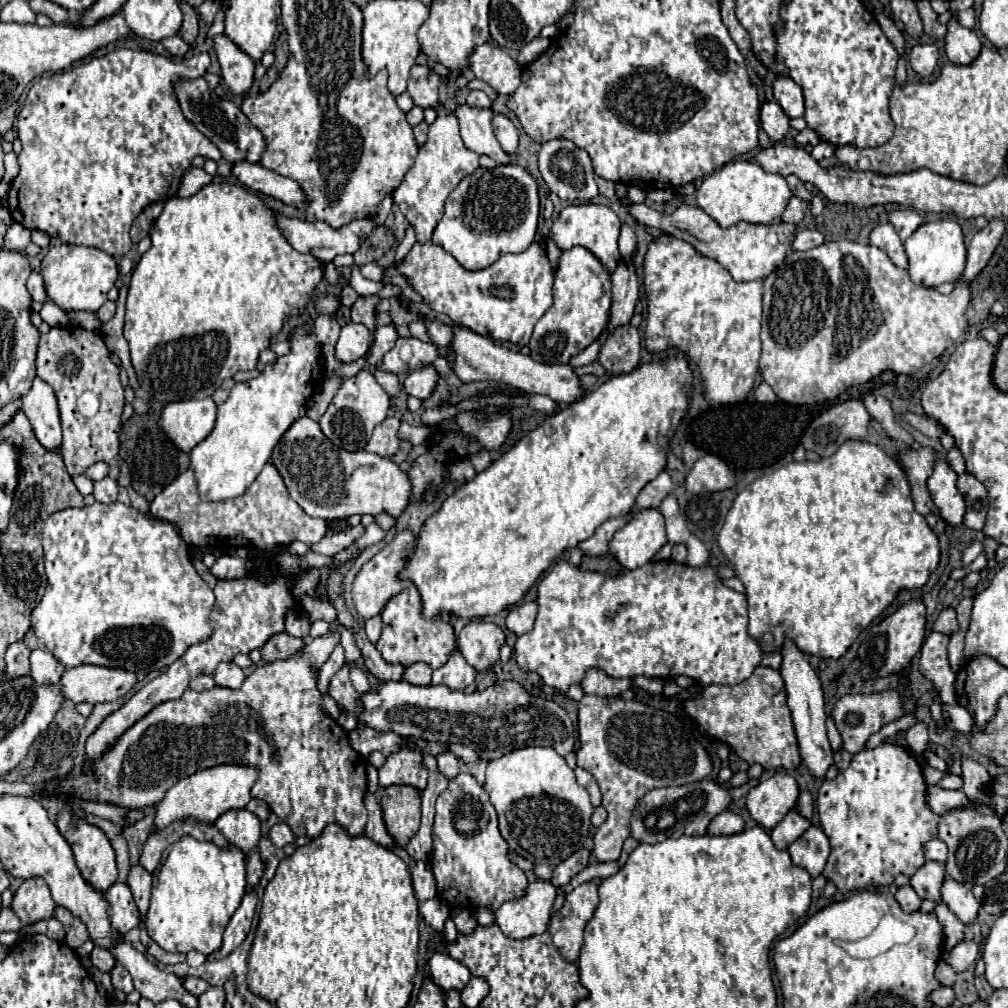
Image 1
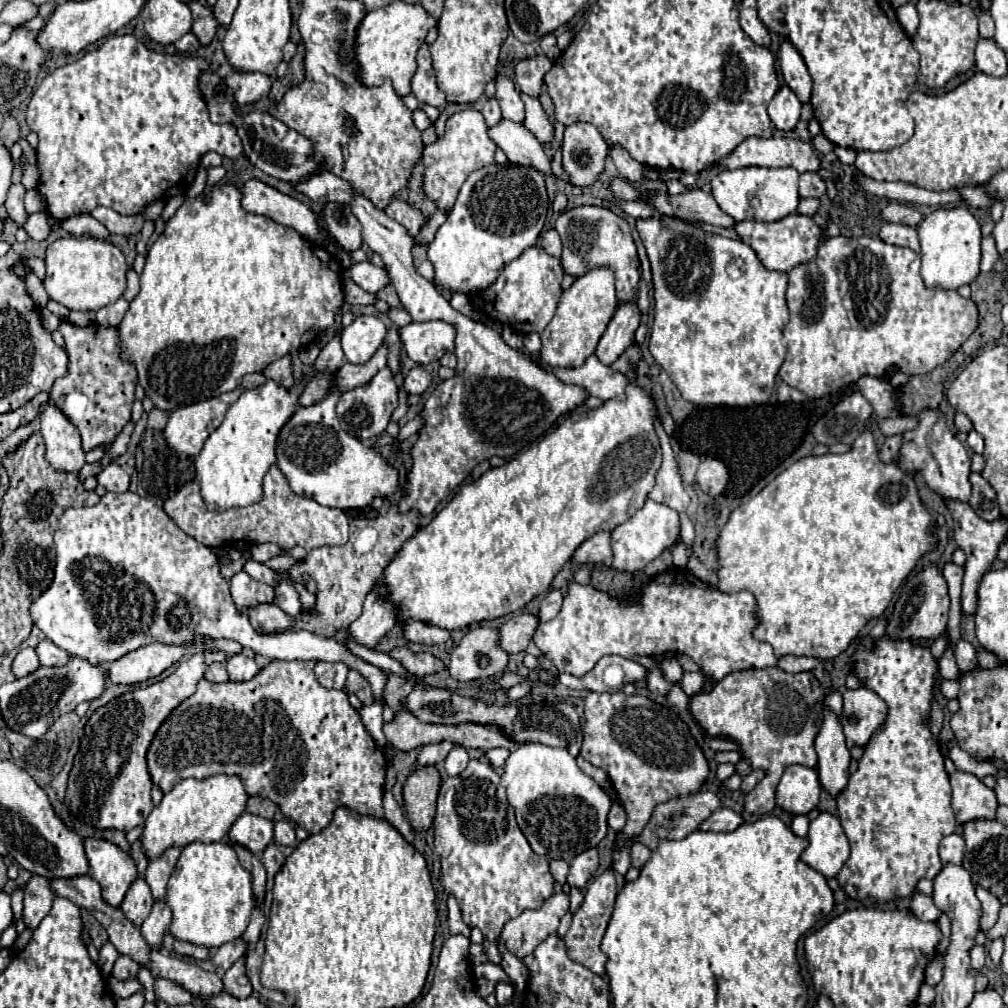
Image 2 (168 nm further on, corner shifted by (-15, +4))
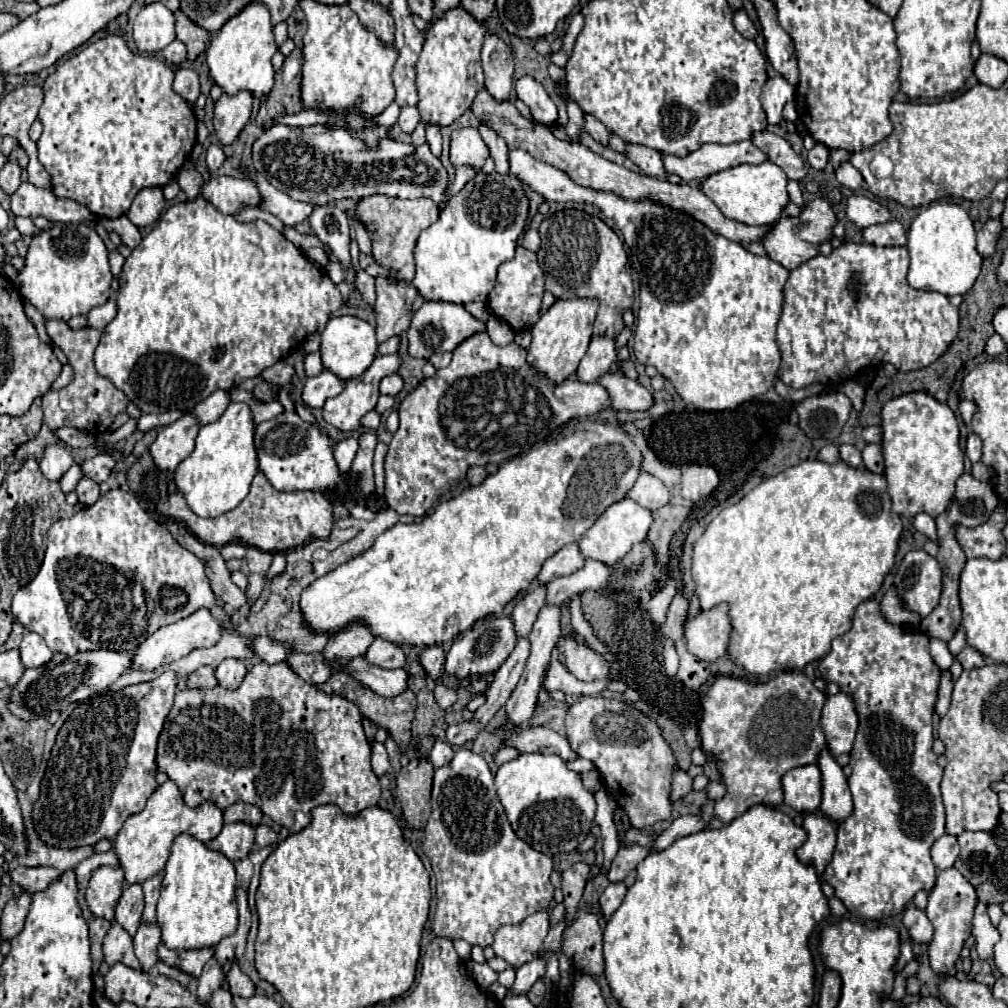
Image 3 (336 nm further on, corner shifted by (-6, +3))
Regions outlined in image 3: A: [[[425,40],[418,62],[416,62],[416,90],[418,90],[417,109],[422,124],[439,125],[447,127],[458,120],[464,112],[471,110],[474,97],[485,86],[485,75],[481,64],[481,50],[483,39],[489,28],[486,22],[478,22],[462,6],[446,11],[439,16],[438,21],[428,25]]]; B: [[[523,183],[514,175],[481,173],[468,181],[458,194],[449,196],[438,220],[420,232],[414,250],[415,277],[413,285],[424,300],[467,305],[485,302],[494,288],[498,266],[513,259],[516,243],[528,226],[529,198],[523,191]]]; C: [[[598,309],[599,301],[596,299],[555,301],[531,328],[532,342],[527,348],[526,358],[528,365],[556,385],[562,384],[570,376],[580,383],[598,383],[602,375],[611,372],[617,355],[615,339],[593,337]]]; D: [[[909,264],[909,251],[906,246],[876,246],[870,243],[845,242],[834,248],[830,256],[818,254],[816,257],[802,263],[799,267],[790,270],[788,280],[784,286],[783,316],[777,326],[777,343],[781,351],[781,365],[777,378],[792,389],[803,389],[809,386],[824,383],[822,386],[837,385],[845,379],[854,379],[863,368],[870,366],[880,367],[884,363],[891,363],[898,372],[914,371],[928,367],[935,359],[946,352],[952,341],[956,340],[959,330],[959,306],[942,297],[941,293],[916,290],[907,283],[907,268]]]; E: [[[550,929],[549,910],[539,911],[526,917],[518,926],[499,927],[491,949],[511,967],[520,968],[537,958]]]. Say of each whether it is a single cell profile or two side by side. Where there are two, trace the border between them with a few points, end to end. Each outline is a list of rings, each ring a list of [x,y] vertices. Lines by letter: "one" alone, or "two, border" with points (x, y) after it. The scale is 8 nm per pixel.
A: one
B: one
C: two, border (593, 337), (589, 341), (573, 375)
D: one
E: one

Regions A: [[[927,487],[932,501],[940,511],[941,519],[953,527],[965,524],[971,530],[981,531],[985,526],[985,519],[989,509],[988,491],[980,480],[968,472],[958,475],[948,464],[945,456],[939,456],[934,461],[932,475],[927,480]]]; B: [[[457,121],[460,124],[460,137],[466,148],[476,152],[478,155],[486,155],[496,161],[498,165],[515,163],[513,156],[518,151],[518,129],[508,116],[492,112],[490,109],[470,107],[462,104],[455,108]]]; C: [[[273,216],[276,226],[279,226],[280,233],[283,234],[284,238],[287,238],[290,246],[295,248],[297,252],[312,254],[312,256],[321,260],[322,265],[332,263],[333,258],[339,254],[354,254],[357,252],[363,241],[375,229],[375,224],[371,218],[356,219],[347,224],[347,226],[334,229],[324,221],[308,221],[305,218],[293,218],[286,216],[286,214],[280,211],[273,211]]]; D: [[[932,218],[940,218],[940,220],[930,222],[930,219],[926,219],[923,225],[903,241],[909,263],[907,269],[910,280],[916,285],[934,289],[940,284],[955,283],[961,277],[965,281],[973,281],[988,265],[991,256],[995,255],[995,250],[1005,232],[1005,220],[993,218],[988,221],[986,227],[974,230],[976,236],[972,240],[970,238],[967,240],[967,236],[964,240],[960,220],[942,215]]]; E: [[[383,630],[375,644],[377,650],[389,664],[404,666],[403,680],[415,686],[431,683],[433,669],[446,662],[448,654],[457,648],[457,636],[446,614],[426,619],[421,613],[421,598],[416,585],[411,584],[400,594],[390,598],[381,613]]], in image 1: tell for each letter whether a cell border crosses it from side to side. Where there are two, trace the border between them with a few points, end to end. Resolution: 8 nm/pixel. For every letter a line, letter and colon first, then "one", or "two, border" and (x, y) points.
A: two, border (959, 475), (956, 479), (956, 486), (965, 506), (963, 523)
B: two, border (493, 113), (491, 118), (493, 134), (497, 142), (512, 156)
C: one
D: two, border (967, 240), (966, 258), (962, 276)
E: two, border (405, 667), (415, 661), (425, 661), (432, 669)

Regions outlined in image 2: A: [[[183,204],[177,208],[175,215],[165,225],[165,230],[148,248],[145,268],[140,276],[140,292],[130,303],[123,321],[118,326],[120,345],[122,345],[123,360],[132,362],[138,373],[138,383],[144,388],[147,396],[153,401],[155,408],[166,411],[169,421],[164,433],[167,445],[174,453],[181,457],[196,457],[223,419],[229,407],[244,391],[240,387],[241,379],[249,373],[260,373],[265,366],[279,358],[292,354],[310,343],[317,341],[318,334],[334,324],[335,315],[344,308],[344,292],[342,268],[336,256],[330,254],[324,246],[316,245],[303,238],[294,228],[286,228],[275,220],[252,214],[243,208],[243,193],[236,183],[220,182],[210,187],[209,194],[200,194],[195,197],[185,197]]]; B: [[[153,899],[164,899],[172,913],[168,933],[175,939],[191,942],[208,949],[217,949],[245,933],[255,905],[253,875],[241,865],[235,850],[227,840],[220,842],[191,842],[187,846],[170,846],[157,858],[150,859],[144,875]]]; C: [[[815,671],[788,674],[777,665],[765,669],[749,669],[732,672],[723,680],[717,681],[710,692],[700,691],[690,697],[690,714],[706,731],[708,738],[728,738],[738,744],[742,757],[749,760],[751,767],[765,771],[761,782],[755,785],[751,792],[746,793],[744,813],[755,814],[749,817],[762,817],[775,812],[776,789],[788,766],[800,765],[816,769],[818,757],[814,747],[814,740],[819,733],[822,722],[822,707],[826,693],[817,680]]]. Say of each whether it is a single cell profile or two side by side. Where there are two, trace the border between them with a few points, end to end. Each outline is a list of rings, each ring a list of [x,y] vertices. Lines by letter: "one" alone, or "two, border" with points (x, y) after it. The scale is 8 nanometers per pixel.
A: two, border (239, 387), (224, 391), (214, 397), (181, 405), (168, 413)
B: two, border (182, 847), (165, 886), (165, 899)
C: one

